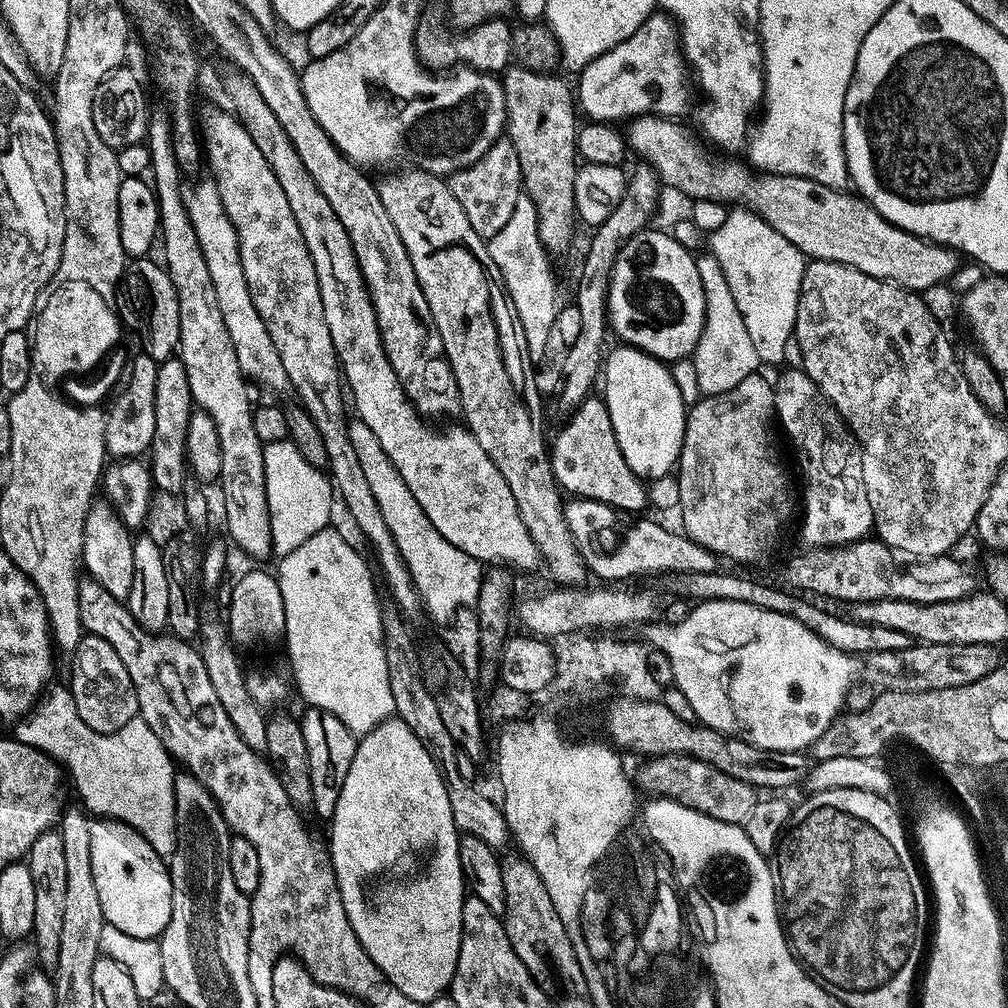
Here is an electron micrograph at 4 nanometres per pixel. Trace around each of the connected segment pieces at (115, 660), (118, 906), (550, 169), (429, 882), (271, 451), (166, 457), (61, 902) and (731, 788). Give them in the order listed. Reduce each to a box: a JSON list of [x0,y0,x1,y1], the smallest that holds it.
[[70,635,140,736],[90,819,172,940],[502,66,578,258],[330,718,466,1006],[264,440,336,559],[148,358,194,497],[26,830,69,970],[639,756,758,826]]

